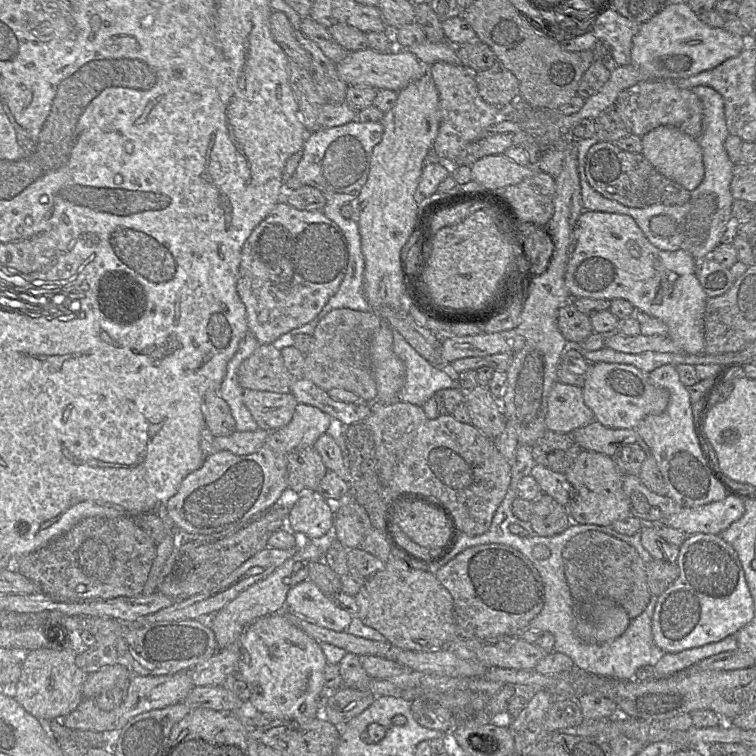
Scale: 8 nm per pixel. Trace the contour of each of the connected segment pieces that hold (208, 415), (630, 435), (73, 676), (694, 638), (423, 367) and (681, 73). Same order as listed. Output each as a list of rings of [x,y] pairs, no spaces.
[[[209,392],[204,397],[203,415],[205,428],[215,436],[228,436],[236,431],[236,423],[228,403],[219,392]]]
[[[594,420],[570,433],[583,450],[613,457],[619,448],[636,443],[640,438],[636,429],[609,428]]]
[[[38,649],[24,652],[15,700],[39,721],[59,720],[66,716],[83,699],[82,687],[88,675],[77,667],[77,654],[72,649]]]
[[[688,535],[679,548],[677,580],[657,600],[652,617],[655,644],[665,653],[718,642],[734,635],[754,617],[754,601],[734,548],[719,535]]]
[[[397,331],[393,332],[393,351],[405,366],[405,382],[398,396],[400,402],[422,406],[438,390],[457,386],[460,373],[434,366]]]
[[[670,1],[650,20],[640,24],[640,29],[632,40],[631,59],[633,64],[645,68],[653,80],[677,80],[715,68],[726,60],[738,56],[749,43],[751,42],[748,38],[703,23],[686,2]]]

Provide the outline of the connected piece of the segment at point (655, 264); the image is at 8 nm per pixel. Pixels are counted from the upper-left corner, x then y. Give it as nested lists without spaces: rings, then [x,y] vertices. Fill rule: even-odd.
[[[583,210],[575,228],[575,247],[567,266],[565,284],[572,299],[628,300],[636,310],[663,321],[669,328],[668,336],[685,353],[699,354],[705,350],[704,314],[708,296],[696,276],[696,260],[686,250],[664,251],[655,247],[629,215]]]

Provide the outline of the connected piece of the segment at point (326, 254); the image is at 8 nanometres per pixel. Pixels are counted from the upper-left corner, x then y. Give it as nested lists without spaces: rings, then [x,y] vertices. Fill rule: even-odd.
[[[280,201],[256,226],[242,249],[236,288],[246,308],[249,333],[260,345],[271,344],[283,334],[312,321],[338,291],[348,261],[347,240],[335,222],[322,211],[298,210],[286,201]]]

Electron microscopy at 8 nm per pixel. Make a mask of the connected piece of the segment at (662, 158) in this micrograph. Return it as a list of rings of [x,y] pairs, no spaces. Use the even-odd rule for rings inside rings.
[[[659,126],[642,137],[642,154],[666,178],[685,189],[696,189],[704,178],[702,149],[697,139],[673,126]]]

